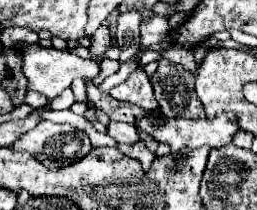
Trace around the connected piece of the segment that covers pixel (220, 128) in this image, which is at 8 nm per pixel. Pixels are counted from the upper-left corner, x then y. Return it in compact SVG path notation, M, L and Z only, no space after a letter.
M152 113L138 123L140 129L148 131L156 141L170 143L172 153L182 149L198 149L208 145L220 149L232 143L232 137L240 131L234 113L218 113L214 119L162 119L152 123Z

